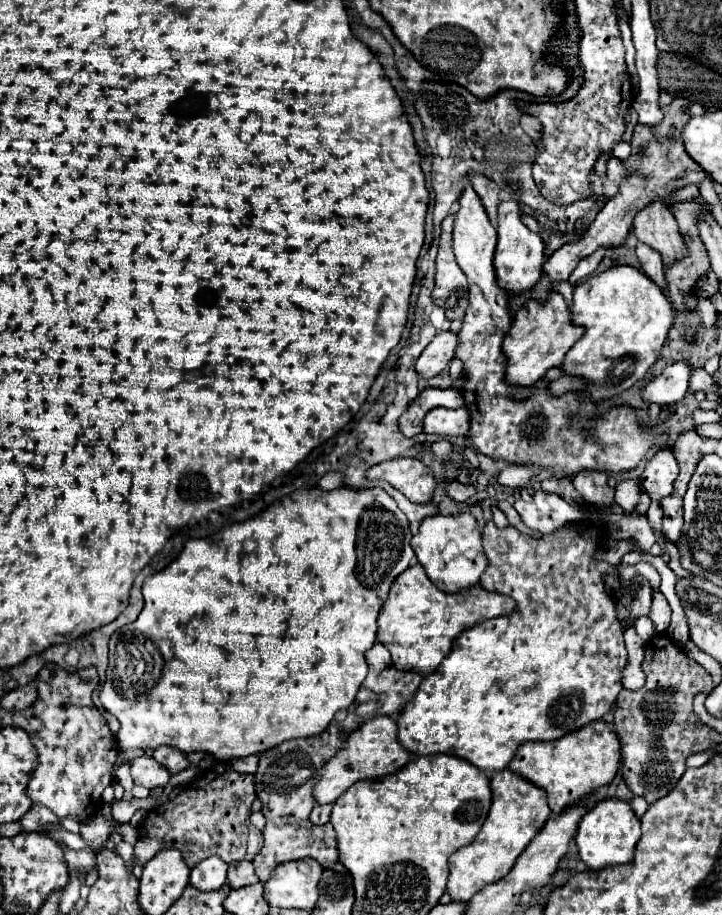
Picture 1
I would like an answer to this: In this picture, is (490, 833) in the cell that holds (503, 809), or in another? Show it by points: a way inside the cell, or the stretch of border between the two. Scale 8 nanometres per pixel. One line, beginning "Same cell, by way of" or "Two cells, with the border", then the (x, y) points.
Same cell, by way of (509, 827)

